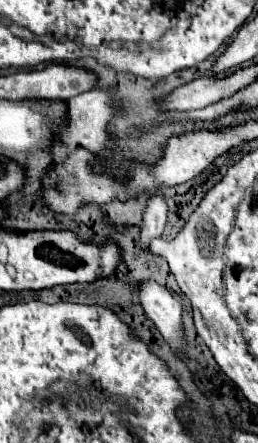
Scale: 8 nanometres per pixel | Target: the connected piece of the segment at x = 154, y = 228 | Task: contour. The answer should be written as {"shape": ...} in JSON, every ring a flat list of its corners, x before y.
{"shape":[[160,195,148,197,144,219,142,219,142,233,140,233,140,247,142,251,150,251,150,241,160,237,166,227,166,203]]}

